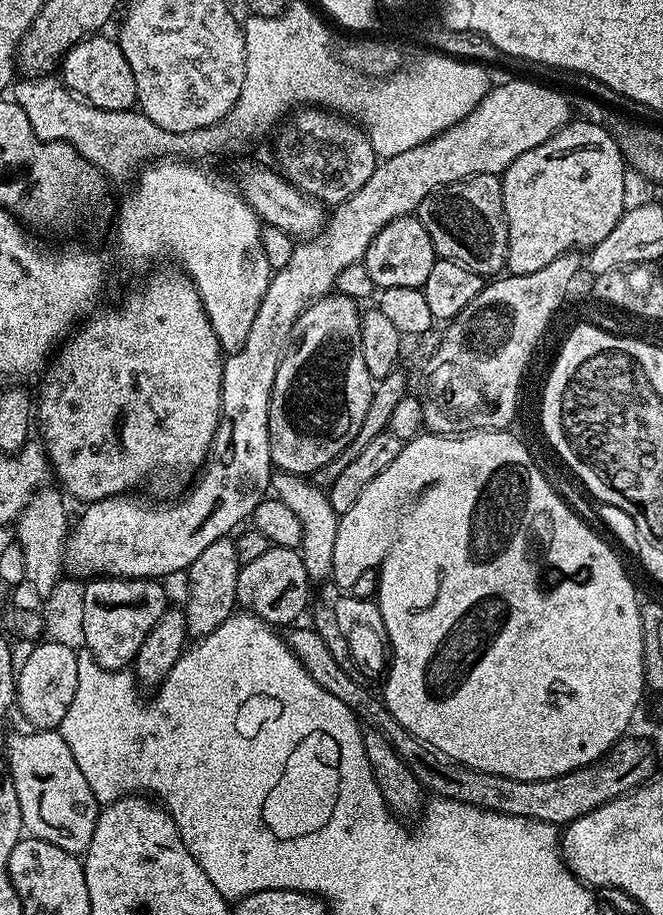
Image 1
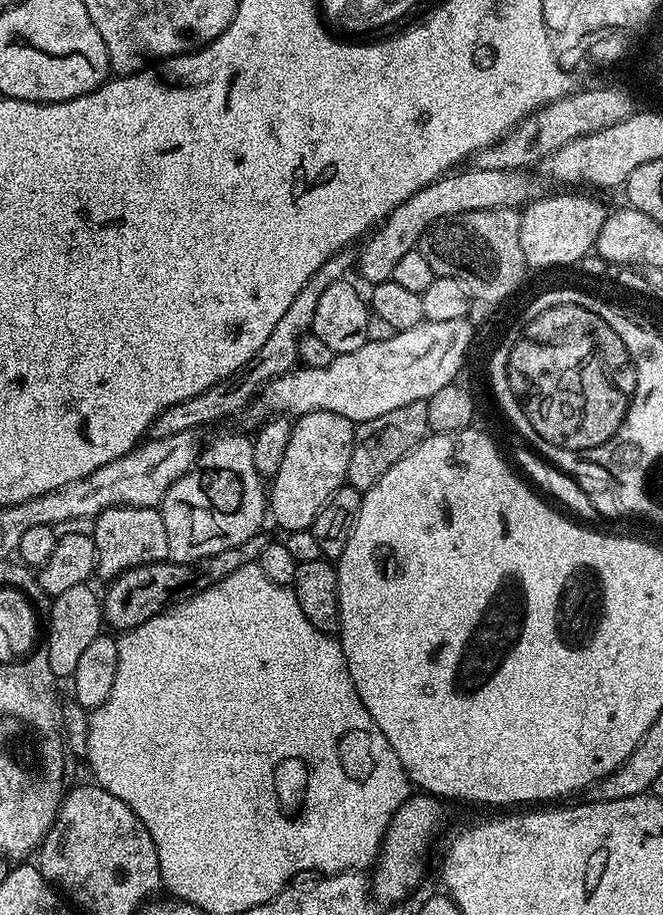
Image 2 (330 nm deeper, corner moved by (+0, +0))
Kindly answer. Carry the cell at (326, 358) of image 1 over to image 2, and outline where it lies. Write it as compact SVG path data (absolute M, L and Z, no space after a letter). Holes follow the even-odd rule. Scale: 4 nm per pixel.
M308 412L305 416L295 417L290 434L290 442L286 445L286 455L282 458L282 466L278 466L275 476L270 480L268 492L268 510L270 520L281 528L284 534L309 530L316 521L316 515L322 511L328 501L339 488L345 487L350 470L350 450L354 446L356 429L352 421L342 418L342 414L333 412Z

